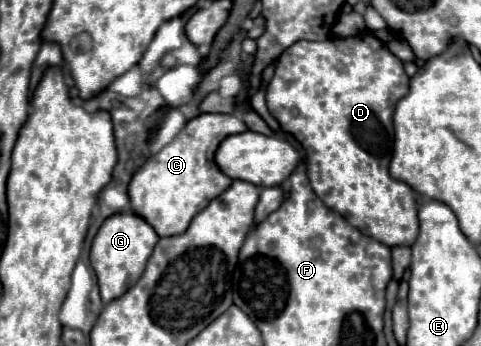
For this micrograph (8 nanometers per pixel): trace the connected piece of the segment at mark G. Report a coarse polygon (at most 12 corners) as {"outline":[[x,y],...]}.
{"outline":[[135,213],[103,221],[89,261],[105,305],[139,281],[159,235]]}

